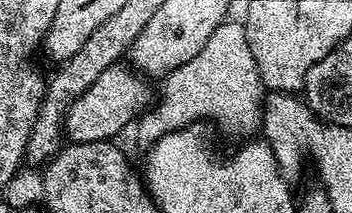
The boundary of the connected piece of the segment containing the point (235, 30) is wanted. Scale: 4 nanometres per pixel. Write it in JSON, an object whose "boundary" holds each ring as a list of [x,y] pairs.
{"boundary":[[[241,20],[223,21],[220,27],[216,27],[212,39],[204,43],[200,55],[196,55],[196,59],[188,59],[184,67],[172,71],[169,77],[165,78],[163,85],[166,86],[160,89],[160,100],[153,108],[142,114],[136,125],[138,137],[146,141],[145,143],[159,141],[177,129],[185,129],[186,126],[195,123],[207,123],[206,121],[215,121],[216,124],[223,125],[228,132],[239,133],[242,139],[253,138],[262,128],[264,86],[258,74],[256,59],[252,59],[252,51],[248,48],[248,35],[245,24]]]}

